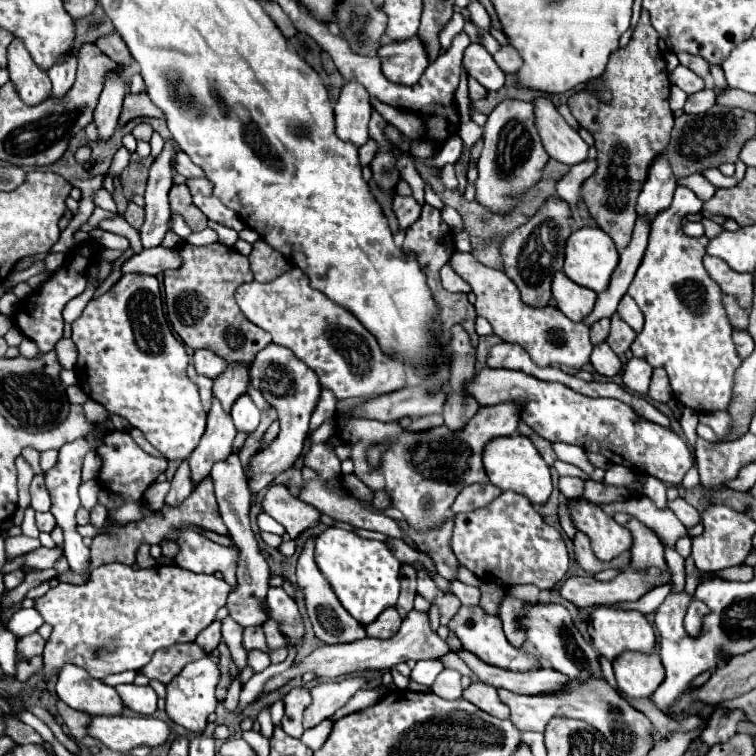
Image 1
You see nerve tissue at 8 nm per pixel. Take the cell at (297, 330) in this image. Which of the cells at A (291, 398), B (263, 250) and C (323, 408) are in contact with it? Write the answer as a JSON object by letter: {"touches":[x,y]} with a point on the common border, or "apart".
{"A":{"touches":[301,360]},"B":{"touches":[274,279]},"C":{"touches":[332,391]}}

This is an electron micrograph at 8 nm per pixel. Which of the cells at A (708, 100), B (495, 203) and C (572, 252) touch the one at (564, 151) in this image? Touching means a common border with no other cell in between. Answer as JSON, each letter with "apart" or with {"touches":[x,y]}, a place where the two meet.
{"A":"apart","B":{"touches":[538,132]},"C":"apart"}

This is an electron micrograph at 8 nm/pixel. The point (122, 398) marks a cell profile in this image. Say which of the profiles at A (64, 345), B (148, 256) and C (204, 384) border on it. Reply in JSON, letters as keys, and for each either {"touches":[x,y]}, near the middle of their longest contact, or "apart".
{"A":{"touches":[77,352]},"B":{"touches":[139,273]},"C":{"touches":[196,387]}}

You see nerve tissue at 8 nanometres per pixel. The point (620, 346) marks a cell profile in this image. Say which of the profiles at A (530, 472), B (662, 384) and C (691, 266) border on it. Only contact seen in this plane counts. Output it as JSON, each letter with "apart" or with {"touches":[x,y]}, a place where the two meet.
{"A":"apart","B":"apart","C":{"touches":[633,341]}}

